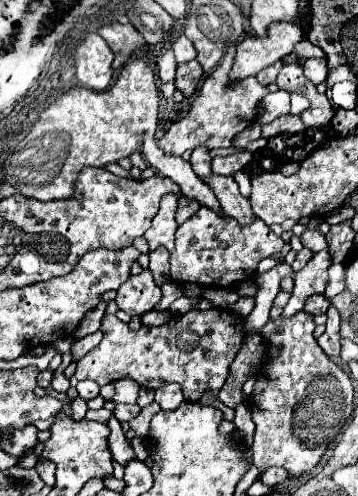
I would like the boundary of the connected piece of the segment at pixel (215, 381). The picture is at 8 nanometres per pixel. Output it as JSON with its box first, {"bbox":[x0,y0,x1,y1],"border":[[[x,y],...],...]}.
{"bbox":[76,307,246,401],"border":[[[216,307],[172,315],[160,327],[142,325],[138,331],[132,331],[128,323],[122,323],[114,315],[108,315],[102,319],[100,329],[104,331],[104,339],[76,361],[76,379],[92,379],[102,387],[130,377],[146,389],[158,389],[164,383],[178,383],[186,401],[198,401],[206,389],[214,389],[214,393],[222,389],[230,363],[240,351],[246,335],[240,317]]]}

